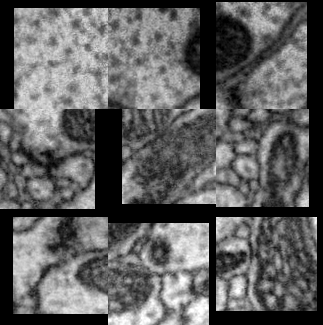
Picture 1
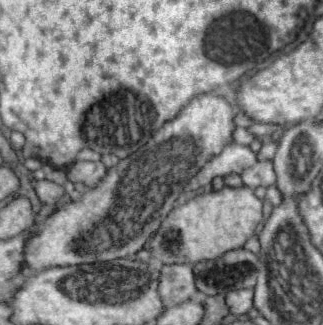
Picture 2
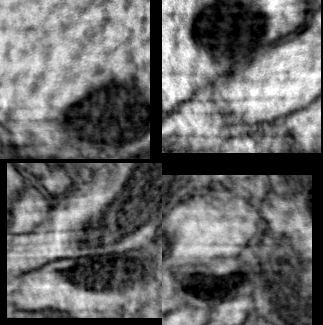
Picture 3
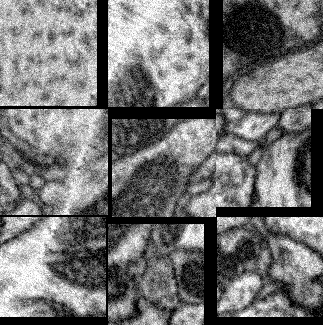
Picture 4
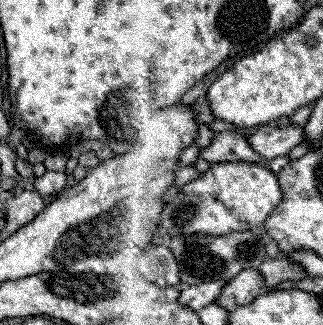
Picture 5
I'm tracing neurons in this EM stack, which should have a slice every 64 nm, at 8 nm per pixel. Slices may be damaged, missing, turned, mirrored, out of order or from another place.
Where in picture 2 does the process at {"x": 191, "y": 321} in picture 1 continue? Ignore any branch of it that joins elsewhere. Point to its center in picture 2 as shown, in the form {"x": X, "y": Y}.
{"x": 216, "y": 309}

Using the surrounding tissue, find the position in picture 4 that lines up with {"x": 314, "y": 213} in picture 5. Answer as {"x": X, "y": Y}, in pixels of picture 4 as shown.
{"x": 287, "y": 201}

